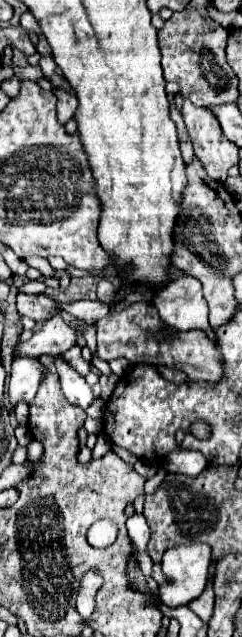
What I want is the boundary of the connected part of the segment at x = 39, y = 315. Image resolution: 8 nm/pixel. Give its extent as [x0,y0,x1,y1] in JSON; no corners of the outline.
[16,294,56,322]

